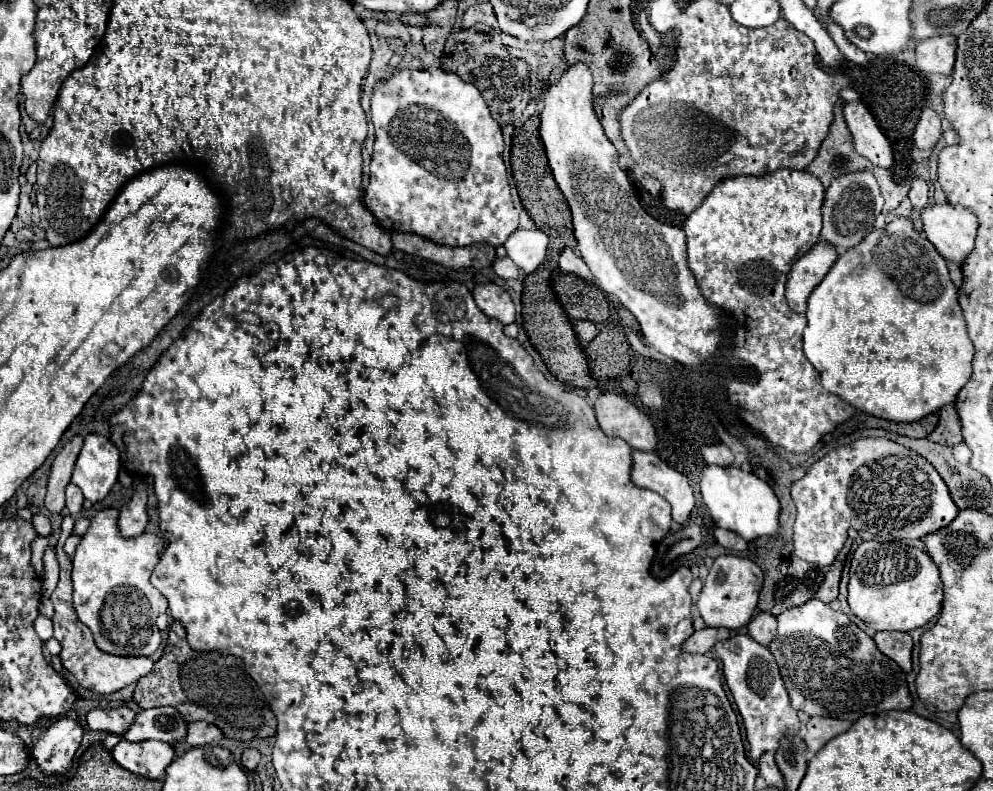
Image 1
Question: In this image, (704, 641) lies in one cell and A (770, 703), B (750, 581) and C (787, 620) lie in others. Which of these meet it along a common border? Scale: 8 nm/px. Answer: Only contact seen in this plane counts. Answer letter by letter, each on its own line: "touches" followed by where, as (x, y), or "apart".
A: touches (719, 641)
B: touches (718, 627)
C: apart

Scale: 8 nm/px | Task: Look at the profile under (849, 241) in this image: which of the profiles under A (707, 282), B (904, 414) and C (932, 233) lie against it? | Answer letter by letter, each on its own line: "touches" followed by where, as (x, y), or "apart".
A: touches (821, 214)
B: touches (858, 243)
C: apart

